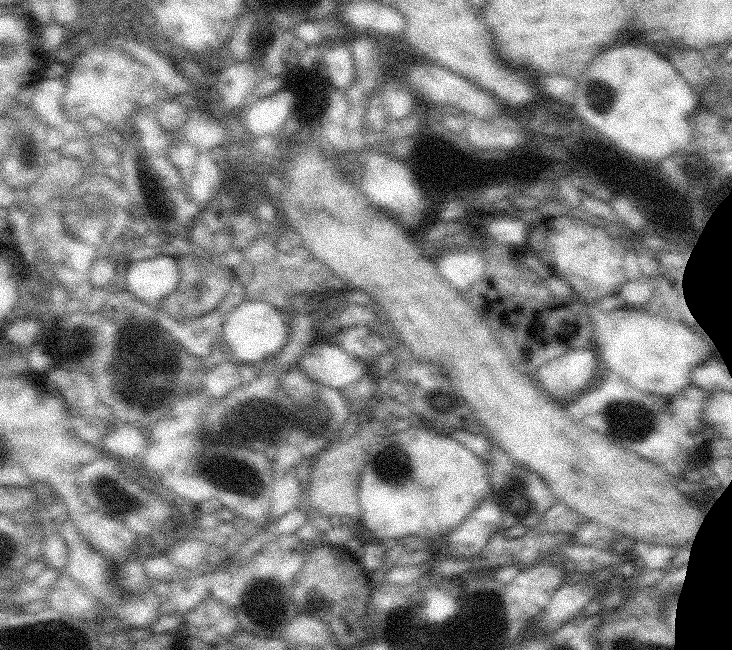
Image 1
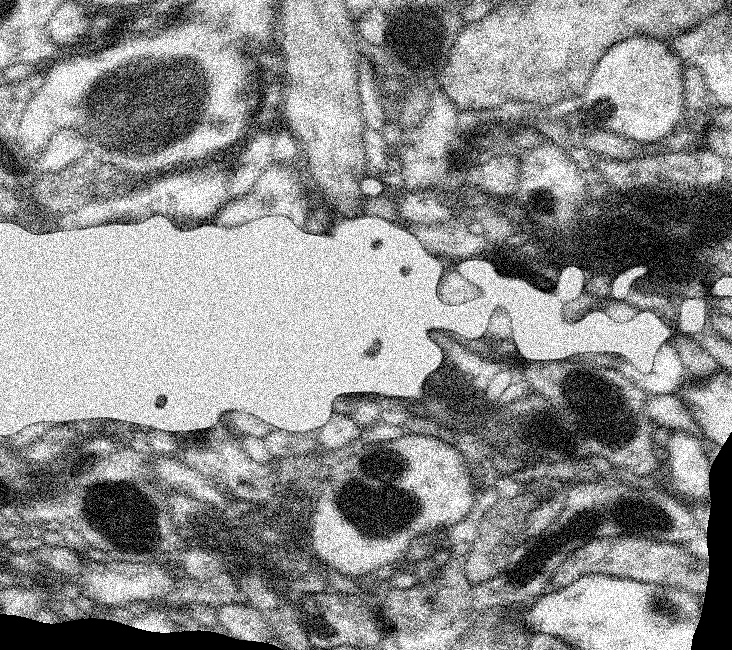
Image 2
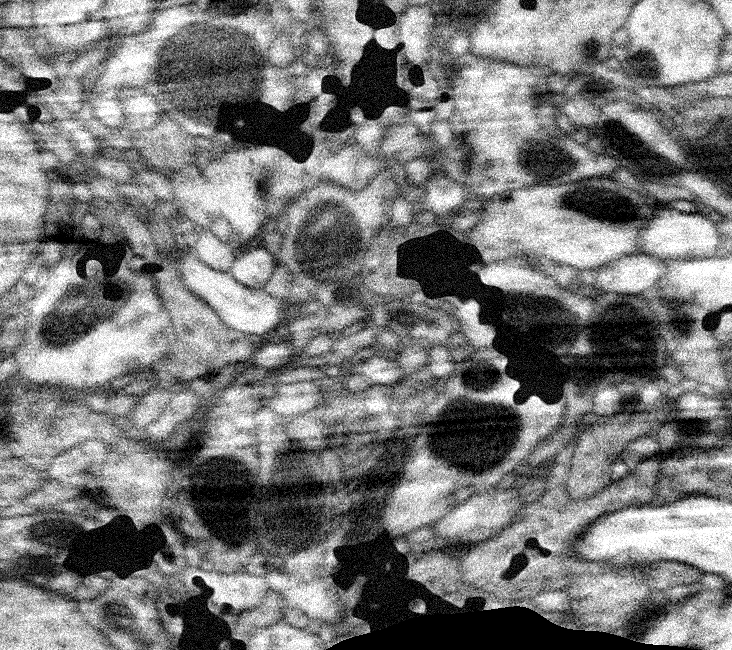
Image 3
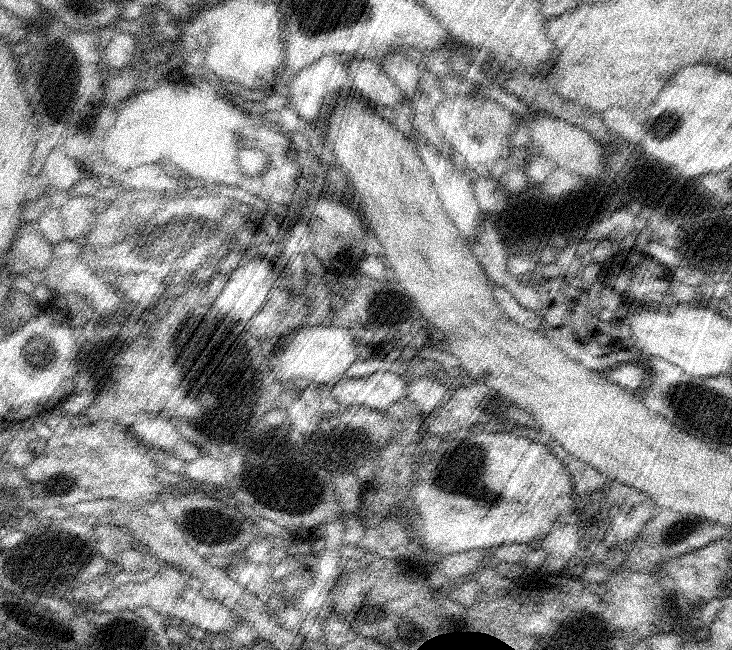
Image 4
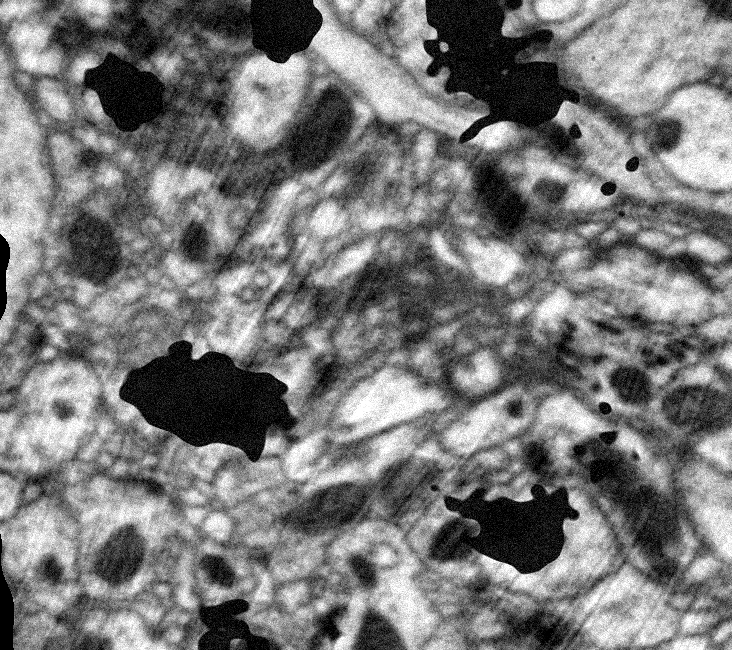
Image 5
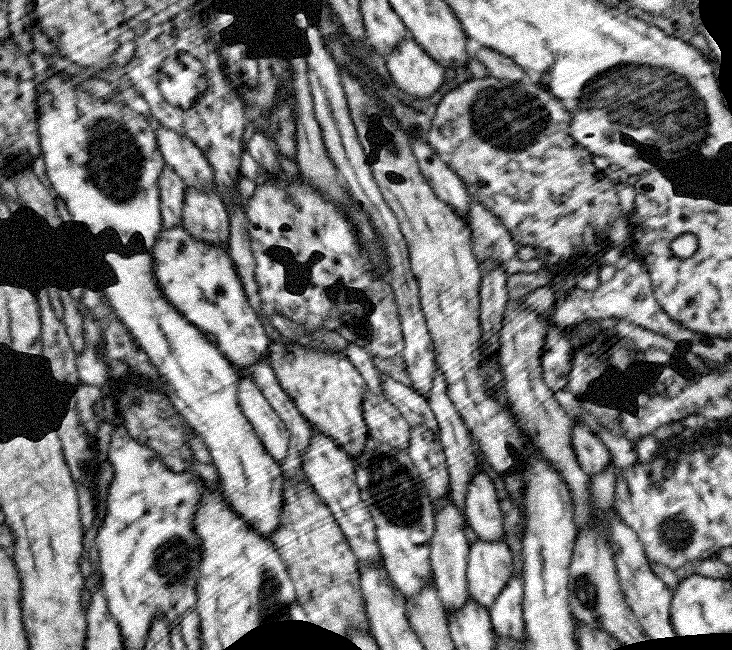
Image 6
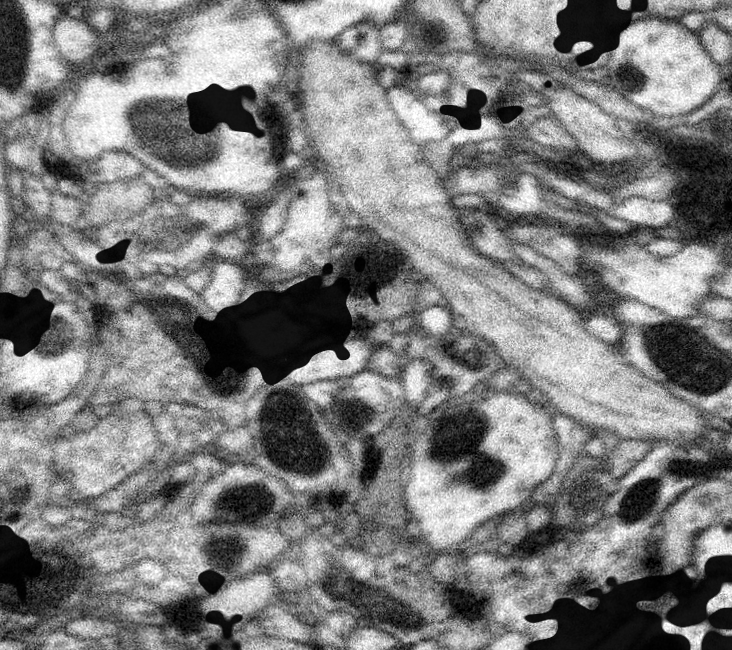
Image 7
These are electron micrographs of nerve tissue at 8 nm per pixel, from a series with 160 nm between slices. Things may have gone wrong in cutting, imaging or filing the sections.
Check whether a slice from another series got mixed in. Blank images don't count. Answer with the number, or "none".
6

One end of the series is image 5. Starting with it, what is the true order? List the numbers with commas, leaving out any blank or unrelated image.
5, 1, 4, 7, 2, 3

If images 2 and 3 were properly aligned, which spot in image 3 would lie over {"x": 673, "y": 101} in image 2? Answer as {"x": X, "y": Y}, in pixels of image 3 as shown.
{"x": 712, "y": 48}

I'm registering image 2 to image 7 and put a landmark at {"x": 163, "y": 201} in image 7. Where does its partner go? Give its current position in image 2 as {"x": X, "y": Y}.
{"x": 106, "y": 192}

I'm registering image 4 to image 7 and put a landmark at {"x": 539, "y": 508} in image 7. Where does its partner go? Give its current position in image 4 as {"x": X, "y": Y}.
{"x": 544, "y": 538}

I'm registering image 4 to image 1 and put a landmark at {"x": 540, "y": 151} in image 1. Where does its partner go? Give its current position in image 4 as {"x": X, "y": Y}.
{"x": 602, "y": 186}

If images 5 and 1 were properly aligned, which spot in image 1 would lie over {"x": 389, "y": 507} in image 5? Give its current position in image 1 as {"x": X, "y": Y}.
{"x": 290, "y": 435}

